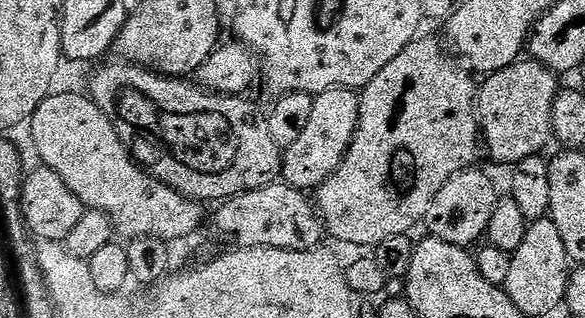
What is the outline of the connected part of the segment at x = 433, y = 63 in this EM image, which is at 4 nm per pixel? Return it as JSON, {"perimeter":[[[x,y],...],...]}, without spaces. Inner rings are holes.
{"perimeter":[[[419,37],[405,47],[400,53],[400,57],[392,57],[392,61],[388,61],[388,65],[384,65],[384,69],[380,69],[380,73],[376,73],[376,77],[372,77],[372,81],[367,87],[361,88],[358,101],[358,128],[350,143],[350,148],[346,150],[342,164],[316,188],[316,206],[329,238],[331,235],[332,238],[339,239],[342,243],[373,249],[379,247],[384,241],[388,241],[388,237],[410,235],[413,227],[417,223],[419,226],[425,220],[428,209],[432,205],[432,197],[436,197],[436,193],[440,193],[440,189],[444,189],[444,185],[448,185],[448,181],[453,175],[471,170],[477,164],[474,162],[478,159],[478,147],[480,151],[480,128],[477,114],[472,110],[476,103],[476,83],[470,80],[471,72],[466,71],[461,71],[442,52],[442,47],[436,40]]]}

